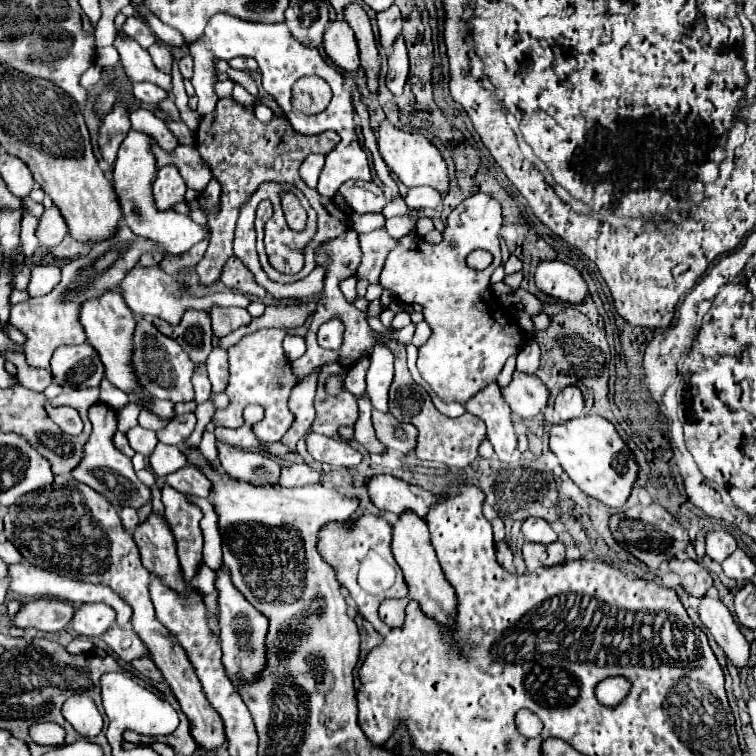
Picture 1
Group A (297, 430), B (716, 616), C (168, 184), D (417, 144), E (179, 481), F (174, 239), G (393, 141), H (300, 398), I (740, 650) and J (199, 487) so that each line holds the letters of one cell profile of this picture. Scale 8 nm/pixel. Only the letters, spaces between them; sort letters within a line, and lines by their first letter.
A H
B I
C
D G
E J
F

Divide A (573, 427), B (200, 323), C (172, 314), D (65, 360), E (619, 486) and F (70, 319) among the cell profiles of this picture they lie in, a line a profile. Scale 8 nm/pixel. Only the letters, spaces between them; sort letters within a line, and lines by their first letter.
A E
B
C
D
F

